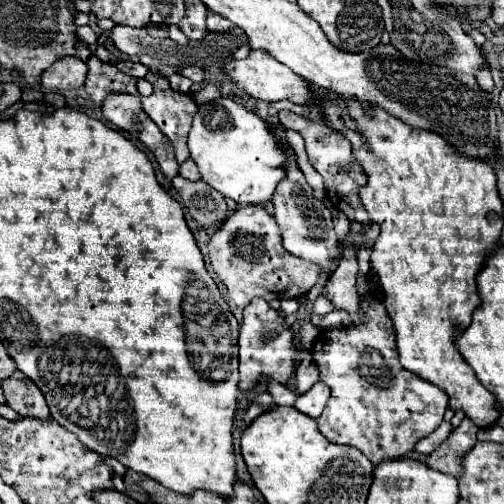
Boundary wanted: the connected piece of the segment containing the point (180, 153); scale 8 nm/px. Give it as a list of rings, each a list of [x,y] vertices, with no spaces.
[[[148,73],[146,79],[152,81],[154,93],[150,97],[138,95],[142,101],[142,109],[158,125],[158,129],[172,141],[176,149],[176,161],[184,163],[190,157],[186,137],[192,127],[192,117],[198,111],[198,105],[190,95],[174,93],[166,77]]]

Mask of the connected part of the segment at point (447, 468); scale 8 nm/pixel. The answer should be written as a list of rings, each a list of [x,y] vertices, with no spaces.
[[[464,419],[460,427],[451,431],[446,441],[426,457],[426,465],[436,471],[450,473],[456,479],[462,477],[462,459],[476,445],[477,433],[478,427],[470,419]]]

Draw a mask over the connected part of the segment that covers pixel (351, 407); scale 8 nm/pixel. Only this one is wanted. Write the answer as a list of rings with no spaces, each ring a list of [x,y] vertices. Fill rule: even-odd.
[[[366,297],[362,309],[364,321],[350,327],[322,330],[320,345],[314,345],[312,355],[320,369],[320,381],[332,389],[330,401],[316,421],[320,433],[330,443],[356,447],[378,465],[384,459],[400,459],[412,453],[414,445],[442,423],[448,405],[446,393],[440,393],[436,385],[402,369],[392,321],[382,301]]]

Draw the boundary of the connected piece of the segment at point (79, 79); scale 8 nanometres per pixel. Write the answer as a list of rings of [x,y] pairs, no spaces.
[[[62,57],[52,67],[42,73],[42,87],[46,89],[58,89],[58,91],[68,91],[68,89],[80,89],[86,81],[88,67],[82,59],[78,57]]]

